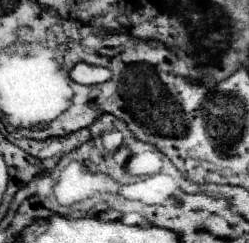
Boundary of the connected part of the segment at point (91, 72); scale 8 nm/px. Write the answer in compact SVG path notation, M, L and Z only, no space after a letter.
M78 62L70 70L70 78L78 84L100 84L110 80L112 72L104 66L88 66L88 62Z

